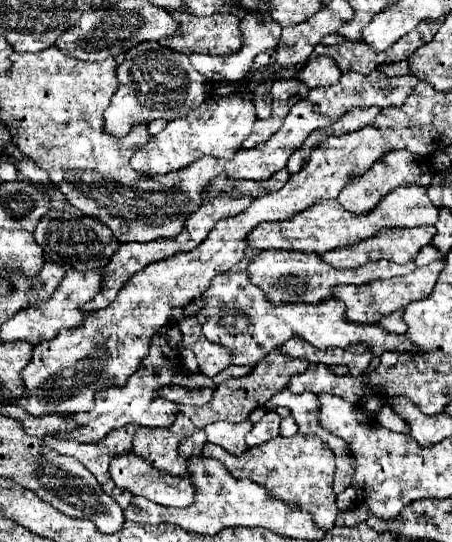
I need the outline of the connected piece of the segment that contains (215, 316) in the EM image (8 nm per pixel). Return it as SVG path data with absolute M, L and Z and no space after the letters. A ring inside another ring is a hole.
M226 272L218 274L212 286L202 294L204 306L194 314L202 326L204 336L210 342L220 344L222 348L230 350L232 364L248 364L256 366L268 352L276 346L282 346L290 336L302 336L306 342L314 344L316 348L346 348L348 344L366 342L372 346L374 354L382 354L386 350L406 350L416 352L416 348L402 336L402 334L388 334L380 326L370 324L350 324L344 320L344 304L336 298L328 298L316 304L278 304L274 306L262 288L250 282L248 272Z

